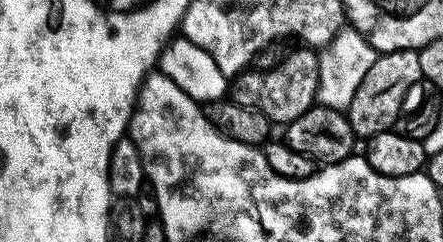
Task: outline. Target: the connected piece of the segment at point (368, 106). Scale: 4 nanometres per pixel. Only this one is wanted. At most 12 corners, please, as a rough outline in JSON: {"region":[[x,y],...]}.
{"region":[[417,50],[379,54],[345,112],[356,138],[392,129],[422,77]]}

